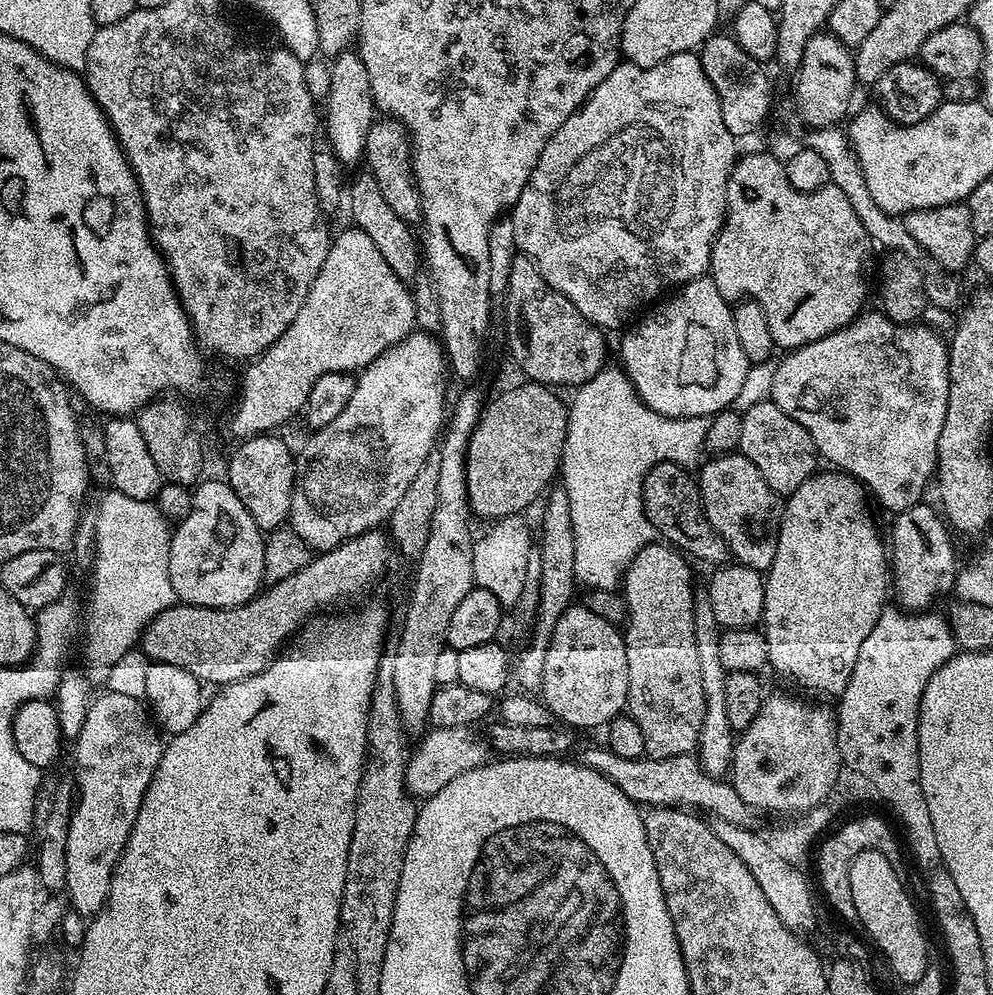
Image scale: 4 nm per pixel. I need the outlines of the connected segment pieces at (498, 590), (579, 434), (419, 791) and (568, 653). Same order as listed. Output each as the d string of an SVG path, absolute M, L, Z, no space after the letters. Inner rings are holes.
M523 515L504 516L495 521L484 537L472 545L472 565L474 566L474 584L477 588L490 590L501 606L519 605L521 590L524 589L526 570L534 556L534 532L528 529Z
M604 367L571 396L558 476L570 500L575 579L588 590L615 589L630 561L658 536L644 513L645 474L662 462L695 469L705 451L709 417L675 420L650 410L619 367Z
M471 727L467 728L432 728L425 731L420 745L411 749L404 765L404 787L416 798L427 798L438 794L446 782L450 782L458 774L466 774L466 770L481 768L489 763L490 748L483 739L475 736Z
M569 606L558 618L552 630L552 637L548 639L539 691L544 692L542 703L548 707L548 711L561 725L572 730L579 730L578 728L603 729L628 707L626 646L621 629L617 625L605 620L604 617L591 613L585 606L576 607Z

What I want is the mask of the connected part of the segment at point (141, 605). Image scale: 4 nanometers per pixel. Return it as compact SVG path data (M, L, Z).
M115 490L105 491L96 517L96 546L92 567L92 597L88 600L88 645L84 656L88 659L86 672L93 681L104 682L110 668L128 651L135 649L145 625L176 600L170 582L170 542L172 532L163 514L151 500L126 498Z

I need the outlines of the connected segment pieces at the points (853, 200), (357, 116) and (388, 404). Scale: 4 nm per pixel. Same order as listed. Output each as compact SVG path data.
M843 127L834 128L814 128L807 133L806 147L814 150L817 154L822 154L822 159L826 161L826 166L830 166L830 181L846 194L850 206L854 206L854 214L858 214L858 222L866 226L866 234L872 239L873 245L880 244L884 250L901 251L913 258L921 255L918 242L910 238L910 230L906 230L903 219L899 216L891 216L888 212L874 202L870 195L870 186L866 186L866 178L862 174L862 166L852 149L852 143L848 140L847 131Z
M352 50L335 57L331 64L332 77L328 80L328 136L332 139L330 151L340 159L341 165L349 166L361 163L368 127L374 119L370 76L366 74L366 66L360 55Z
M414 330L356 376L354 394L350 394L346 408L326 427L315 429L304 449L295 453L296 477L287 523L309 548L317 553L329 552L353 536L373 531L392 515L427 456L437 447L446 420L444 368L446 372L441 341L435 335Z

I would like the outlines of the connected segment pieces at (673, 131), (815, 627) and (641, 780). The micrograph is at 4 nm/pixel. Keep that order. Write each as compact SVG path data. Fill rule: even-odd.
M696 52L674 54L666 58L666 62L653 68L639 68L637 64L621 62L588 95L588 99L557 130L554 138L550 138L550 142L542 150L518 202L510 209L517 249L536 263L536 268L545 282L554 290L566 294L566 298L570 298L574 306L578 306L578 310L589 322L604 330L616 328L627 316L635 317L641 309L663 297L669 290L701 279L709 271L712 263L712 243L716 241L720 227L724 225L728 179L738 159L736 144L737 137L732 136L730 130L726 130L726 122L722 122L718 94L714 86L710 86L710 78L706 78L706 70L702 70L702 62Z
M828 470L832 472L817 471L798 490L787 493L782 504L780 514L780 533L778 534L778 550L774 554L774 562L769 566L766 579L764 581L764 618L762 621L762 631L768 643L768 663L771 671L776 671L778 675L785 676L788 680L793 680L800 688L809 688L812 692L817 692L820 696L833 696L839 698L846 690L847 683L850 682L851 672L854 670L855 659L858 658L858 650L862 647L862 642L870 635L870 630L878 622L882 614L886 601L890 596L890 560L886 555L886 544L880 541L880 532L876 529L876 524L872 521L872 516L868 513L868 504L864 501L866 489L855 476L849 476L847 472L839 470Z
M600 746L600 748L582 749L578 760L590 770L602 774L614 786L618 786L618 790L622 790L622 794L626 794L626 798L630 798L637 806L699 810L701 813L708 812L707 814L734 824L748 826L753 823L751 821L754 816L753 809L741 802L731 783L727 779L717 778L704 772L695 755L661 760L651 758L631 760L618 758L618 754L614 754L607 746Z

